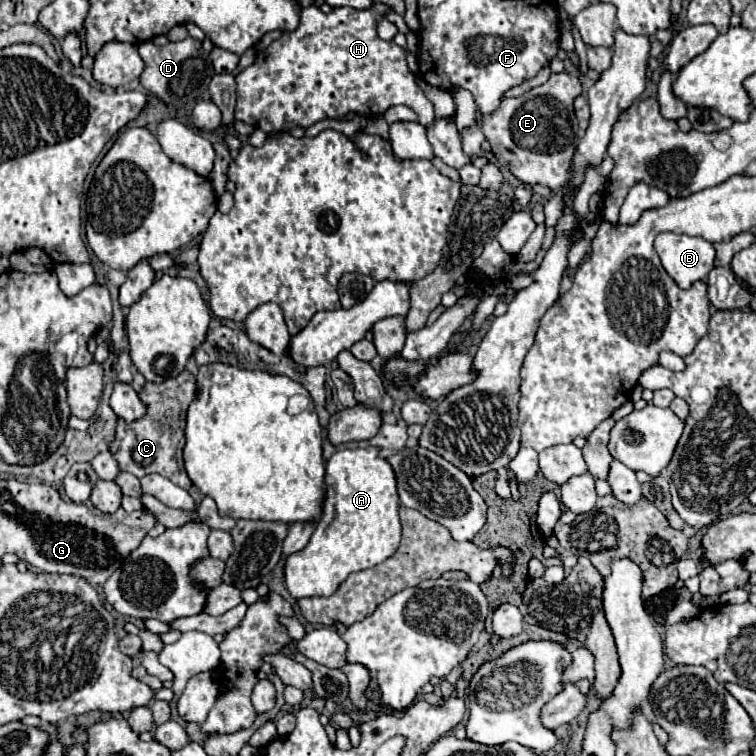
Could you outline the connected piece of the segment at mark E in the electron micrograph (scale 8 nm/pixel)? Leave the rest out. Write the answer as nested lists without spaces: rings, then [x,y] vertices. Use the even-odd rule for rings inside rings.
[[[562,71],[562,73],[552,73],[550,79],[544,85],[530,89],[528,93],[524,93],[518,99],[504,97],[500,101],[500,107],[490,117],[482,119],[482,131],[484,131],[486,139],[492,145],[492,155],[496,157],[496,161],[500,165],[508,167],[510,173],[526,185],[536,185],[538,183],[538,185],[550,187],[552,191],[558,191],[558,187],[564,187],[568,171],[570,171],[570,157],[574,155],[574,149],[578,145],[576,127],[568,127],[568,121],[574,121],[572,101],[580,93],[582,93],[580,79]]]

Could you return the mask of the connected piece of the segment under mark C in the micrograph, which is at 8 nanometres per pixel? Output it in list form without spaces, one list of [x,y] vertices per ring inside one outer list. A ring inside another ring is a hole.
[[[184,369],[178,377],[166,379],[162,383],[146,383],[140,391],[140,401],[146,405],[146,415],[132,423],[118,419],[116,435],[110,441],[110,453],[116,457],[120,471],[128,471],[136,477],[144,477],[150,473],[158,473],[168,477],[172,483],[190,491],[192,481],[184,473],[180,447],[184,443],[184,427],[186,427],[186,411],[196,397],[196,375]]]

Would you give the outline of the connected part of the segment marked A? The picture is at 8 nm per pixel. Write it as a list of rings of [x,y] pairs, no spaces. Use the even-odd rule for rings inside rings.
[[[378,447],[336,451],[326,463],[326,501],[324,501],[322,521],[316,525],[310,543],[302,551],[286,559],[284,573],[290,595],[296,599],[330,597],[350,573],[376,567],[384,563],[388,557],[392,557],[400,547],[400,537],[402,537],[398,509],[400,509],[400,499],[396,489],[396,477],[390,463],[384,457],[380,457]]]

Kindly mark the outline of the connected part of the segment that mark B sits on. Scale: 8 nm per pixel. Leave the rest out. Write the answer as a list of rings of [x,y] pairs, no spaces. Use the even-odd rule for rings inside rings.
[[[660,233],[654,241],[656,253],[666,273],[682,287],[688,289],[694,281],[704,279],[714,267],[714,247],[702,237]]]

